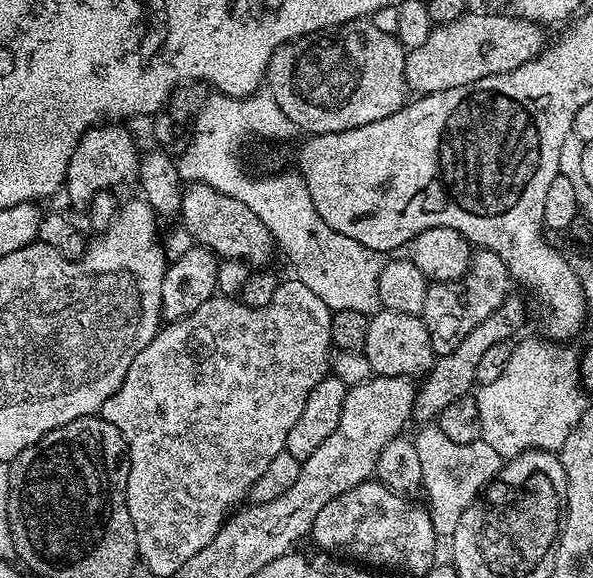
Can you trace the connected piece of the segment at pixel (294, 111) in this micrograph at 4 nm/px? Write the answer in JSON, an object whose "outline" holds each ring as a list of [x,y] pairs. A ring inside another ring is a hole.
{"outline":[[[367,19],[350,21],[338,31],[320,31],[311,33],[307,37],[299,37],[296,41],[286,41],[275,52],[273,59],[267,65],[265,85],[271,97],[277,103],[277,107],[281,111],[285,111],[285,115],[295,124],[296,130],[303,132],[304,129],[304,134],[307,135],[332,133],[333,131],[349,131],[353,127],[365,127],[365,123],[377,123],[377,119],[385,119],[389,115],[393,115],[408,100],[409,90],[405,83],[405,59],[407,58],[407,54],[408,50],[403,48],[402,43],[400,43],[399,38],[394,33],[381,31],[381,27],[377,27]]]}

